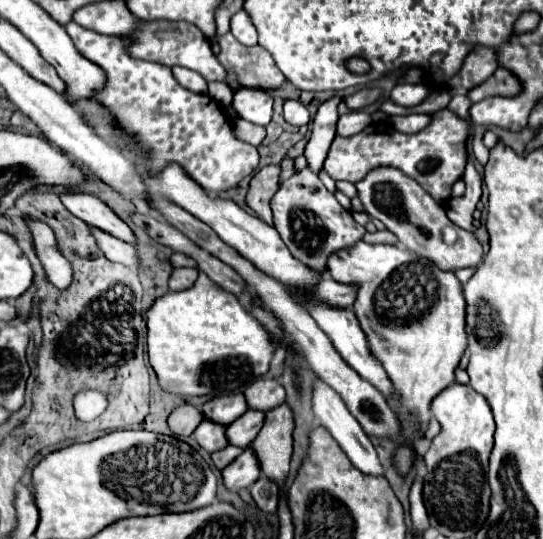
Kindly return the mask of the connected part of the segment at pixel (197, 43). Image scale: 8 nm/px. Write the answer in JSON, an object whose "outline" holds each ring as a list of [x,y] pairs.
{"outline":[[[145,20],[143,28],[135,32],[135,36],[123,36],[131,40],[131,54],[139,56],[141,60],[151,60],[159,64],[171,66],[185,66],[189,70],[199,72],[207,82],[219,80],[225,82],[225,68],[219,64],[219,60],[211,52],[209,40],[195,28],[193,24],[187,22],[167,22],[167,20]]]}

